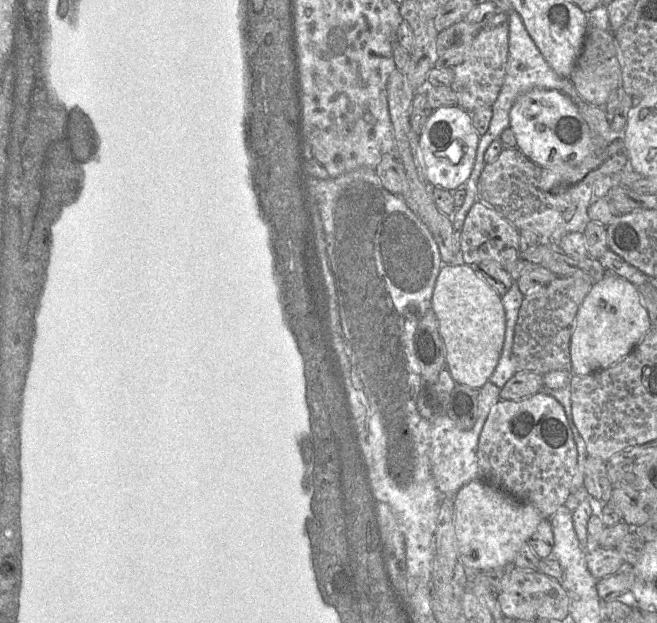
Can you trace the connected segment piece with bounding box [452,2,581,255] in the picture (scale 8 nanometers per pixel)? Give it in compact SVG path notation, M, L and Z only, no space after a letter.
M498 3L500 5L501 11L506 11L509 18L509 53L508 53L508 63L506 75L504 78L504 83L498 95L498 98L494 105L492 106L492 119L488 131L480 136L476 158L472 173L465 183L466 197L462 206L455 210L452 217L453 222L453 241L454 241L454 255L461 250L461 236L462 229L464 226L465 219L468 212L470 211L473 204L478 200L478 182L480 175L486 165L484 161L484 156L489 145L498 139L501 133L508 127L510 127L510 111L516 102L516 100L524 93L534 90L558 90L564 94L571 95L576 101L581 101L577 95L574 85L572 85L569 78L563 78L555 73L555 71L547 63L536 44L530 37L522 18L520 15L509 7L509 3Z

